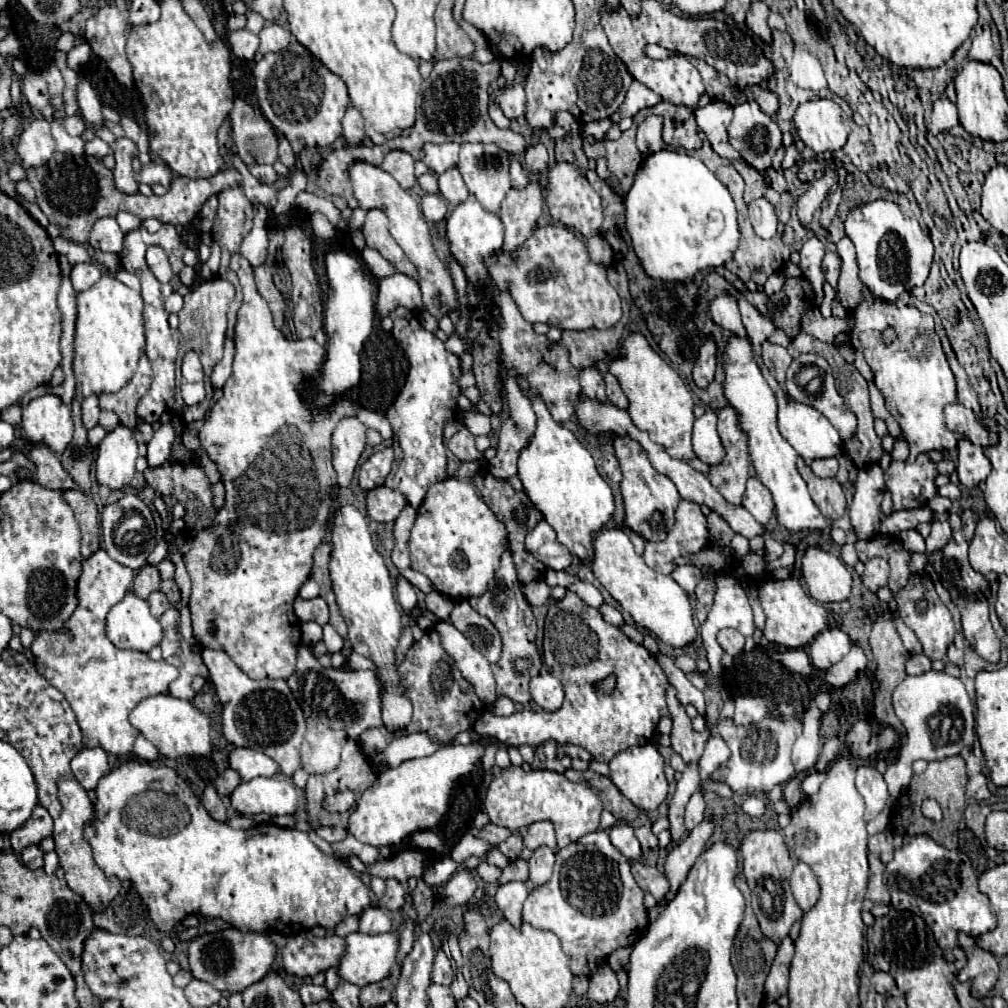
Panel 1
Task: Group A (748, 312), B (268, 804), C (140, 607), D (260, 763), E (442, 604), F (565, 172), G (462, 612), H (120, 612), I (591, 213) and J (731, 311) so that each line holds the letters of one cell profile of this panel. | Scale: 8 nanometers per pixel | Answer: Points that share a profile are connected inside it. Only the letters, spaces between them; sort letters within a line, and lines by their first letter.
A
B
C H
D
E
F I
G
J

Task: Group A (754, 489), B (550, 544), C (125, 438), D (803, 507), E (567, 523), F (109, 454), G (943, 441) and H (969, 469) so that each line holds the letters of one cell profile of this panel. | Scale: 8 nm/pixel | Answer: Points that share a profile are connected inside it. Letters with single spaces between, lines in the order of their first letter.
A
B
C F
D
E
G
H

